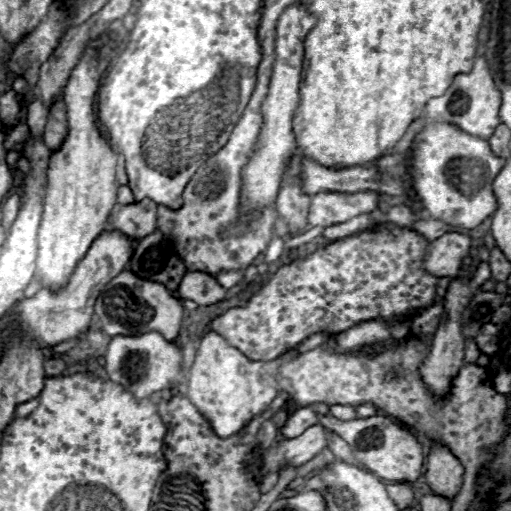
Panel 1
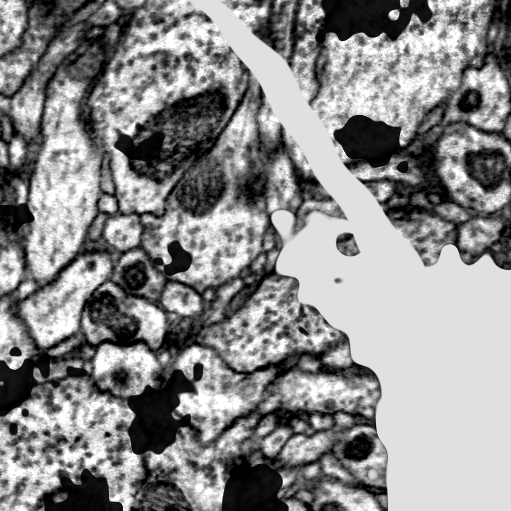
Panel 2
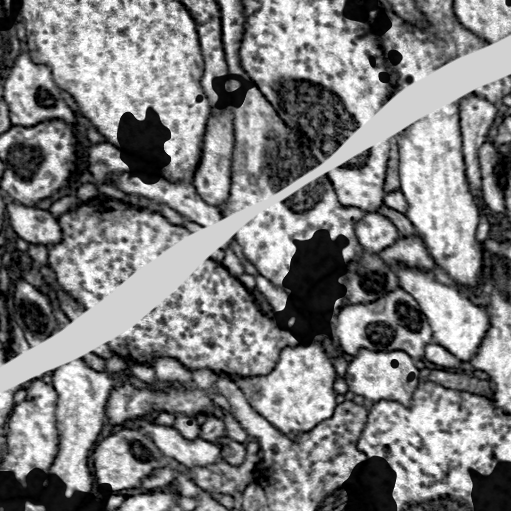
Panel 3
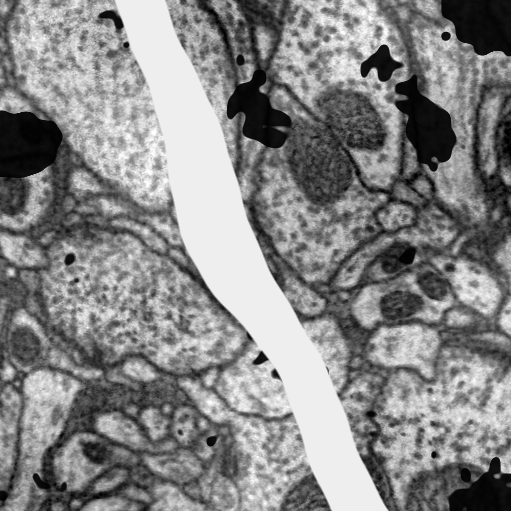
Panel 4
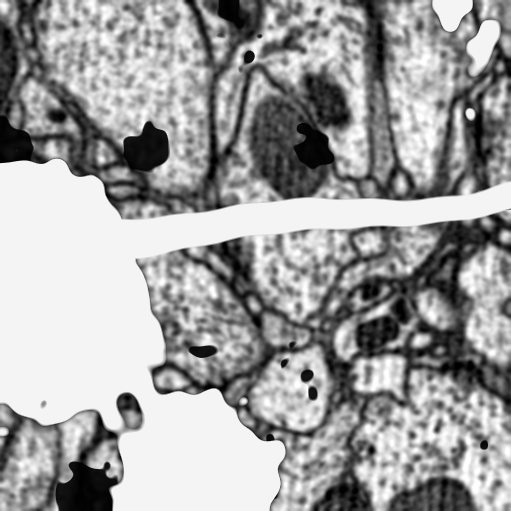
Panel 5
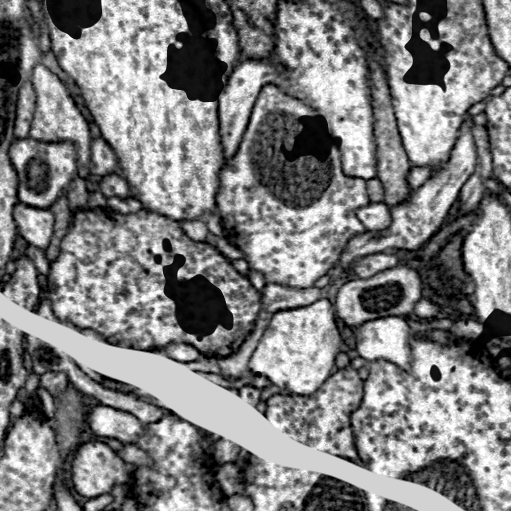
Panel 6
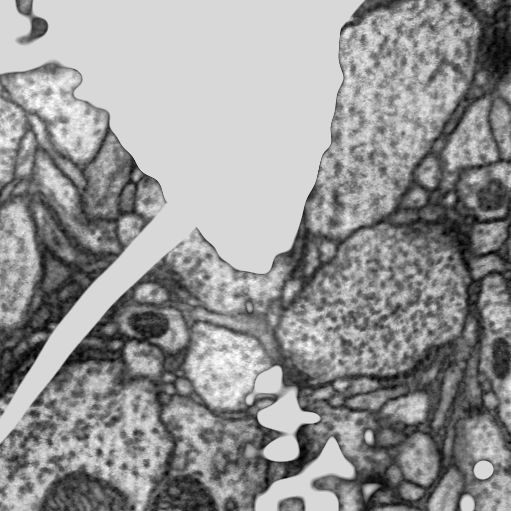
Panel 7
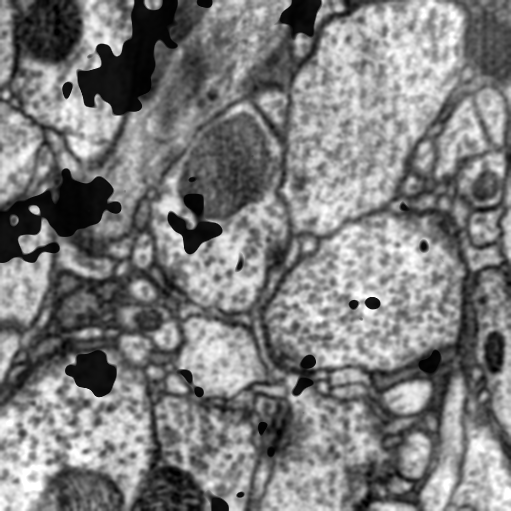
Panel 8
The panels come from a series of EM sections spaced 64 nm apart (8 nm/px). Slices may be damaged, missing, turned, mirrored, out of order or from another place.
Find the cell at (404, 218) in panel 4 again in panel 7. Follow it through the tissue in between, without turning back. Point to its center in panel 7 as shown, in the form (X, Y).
(129, 226)

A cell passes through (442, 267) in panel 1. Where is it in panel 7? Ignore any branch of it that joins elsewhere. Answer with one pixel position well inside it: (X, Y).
(487, 237)

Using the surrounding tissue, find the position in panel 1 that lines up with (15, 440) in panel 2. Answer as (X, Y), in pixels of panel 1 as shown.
(29, 431)

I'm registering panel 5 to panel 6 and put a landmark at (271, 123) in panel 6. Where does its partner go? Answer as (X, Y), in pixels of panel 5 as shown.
(265, 107)

